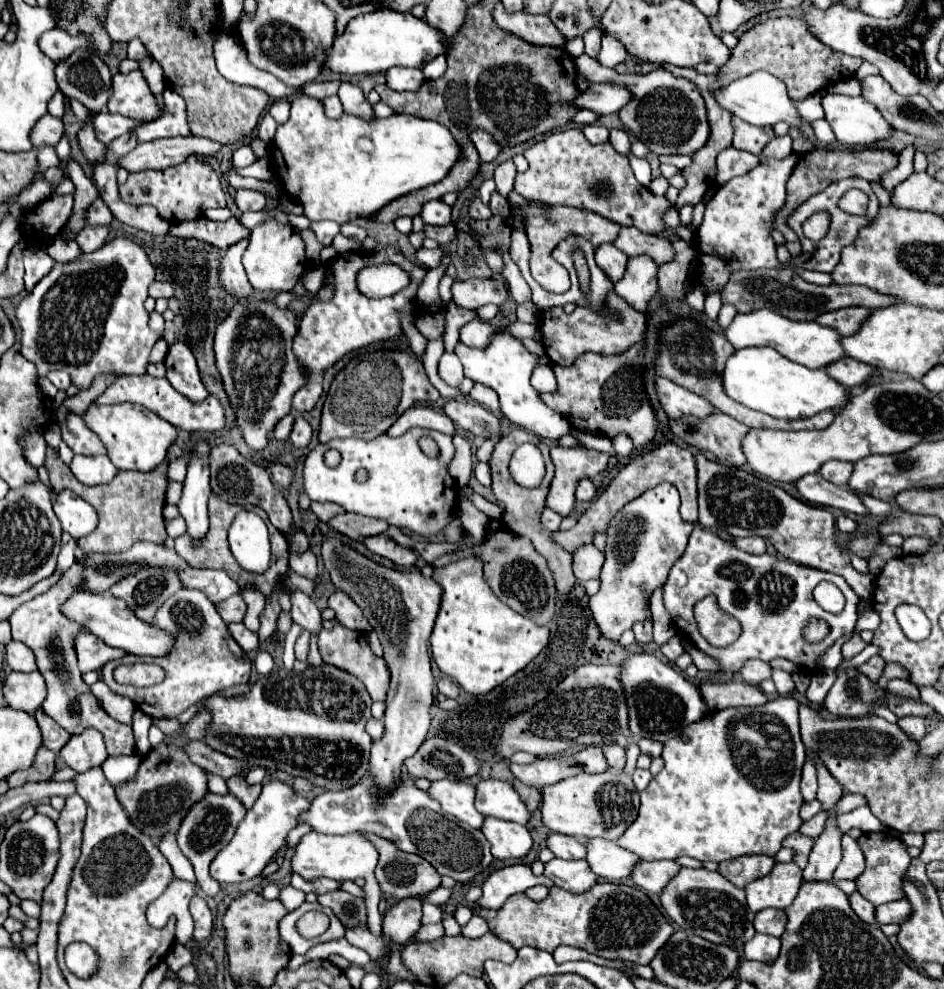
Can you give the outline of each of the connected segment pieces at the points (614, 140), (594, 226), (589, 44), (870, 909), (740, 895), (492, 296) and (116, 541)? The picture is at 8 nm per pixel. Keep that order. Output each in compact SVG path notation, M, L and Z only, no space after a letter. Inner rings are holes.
M620 128L620 130L610 130L610 144L620 152L620 154L630 154L630 134Z
M516 190L510 192L508 202L524 212L524 226L526 226L526 234L528 234L528 240L532 246L530 270L532 270L534 280L550 278L550 252L552 252L552 248L556 248L556 244L560 244L560 240L564 240L564 236L584 236L586 240L590 240L592 248L596 250L604 242L614 242L616 234L620 232L618 224L614 224L594 212L578 210L578 208L570 208L570 206L546 206L544 202L524 200L524 198L520 198L520 194Z
M590 28L586 34L584 34L584 44L586 44L586 54L588 56L598 56L600 52L600 38L602 38L602 32L600 28Z
M852 892L852 894L848 896L848 900L850 900L852 910L858 914L858 918L860 918L862 922L874 924L874 906L872 906L860 892Z
M680 868L680 872L666 884L660 894L662 908L666 914L686 932L698 934L714 944L724 944L740 950L754 936L754 912L746 904L746 894L734 888L718 872L708 872L704 868Z
M468 278L456 280L452 286L452 300L460 308L480 308L484 304L502 306L510 298L508 288L500 278Z
M46 448L46 462L44 462L50 484L52 486L66 486L72 492L76 492L82 500L92 504L100 516L98 526L92 534L84 536L78 546L88 552L122 552L128 550L138 540L150 540L150 542L166 542L166 526L164 526L164 504L166 504L166 488L168 488L168 460L160 464L160 468L154 468L152 472L128 472L120 470L116 478L104 486L88 488L80 484L70 468L62 462L58 450Z

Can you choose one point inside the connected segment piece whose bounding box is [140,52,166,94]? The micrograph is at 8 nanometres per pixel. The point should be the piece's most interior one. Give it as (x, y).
(151, 70)

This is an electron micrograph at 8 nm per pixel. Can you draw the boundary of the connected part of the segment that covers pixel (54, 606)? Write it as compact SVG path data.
M76 562L70 570L64 572L62 580L54 588L50 588L48 592L36 596L30 602L24 602L20 608L16 608L16 612L8 620L12 626L12 638L28 644L36 654L38 670L42 672L46 686L48 686L48 696L42 704L42 710L48 716L52 716L72 736L84 732L86 728L96 728L104 736L108 756L132 756L134 732L128 726L124 728L122 722L106 716L106 712L100 708L98 700L92 696L90 686L86 686L82 682L82 678L80 678L82 674L78 670L76 652L74 652L74 636L82 628L80 628L80 624L68 620L60 612L60 604L66 602L78 590L80 580L82 580L82 566Z

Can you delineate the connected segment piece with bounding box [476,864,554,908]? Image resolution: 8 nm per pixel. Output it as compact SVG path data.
M512 864L512 866L504 866L496 872L492 872L482 888L482 896L476 902L476 906L480 908L490 908L490 906L502 906L504 900L512 894L523 893L526 888L542 884L546 888L552 888L554 882L546 876L534 876L530 866L526 864Z

